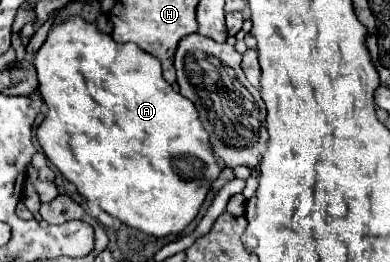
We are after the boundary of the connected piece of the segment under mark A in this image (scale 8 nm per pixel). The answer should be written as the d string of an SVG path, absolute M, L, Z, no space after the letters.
M76 16L74 20L68 20L64 24L58 24L50 30L46 42L42 44L42 48L36 52L34 58L34 66L38 70L38 82L40 82L40 92L44 96L44 102L48 104L48 116L44 118L44 122L38 128L38 142L44 150L44 154L48 156L48 160L62 172L62 176L70 182L76 184L78 194L82 194L82 198L98 202L102 206L104 212L108 212L112 218L118 218L120 222L128 224L130 228L142 230L144 234L162 238L168 234L180 234L198 214L206 194L212 188L212 182L218 178L220 174L220 166L216 162L210 138L198 118L196 106L184 98L180 92L176 92L164 78L162 78L162 68L158 64L158 60L154 60L154 56L150 56L148 52L142 52L142 48L138 48L136 44L128 42L122 44L122 50L118 46L118 42L112 40L112 36L102 34L94 24L84 22L80 16Z

